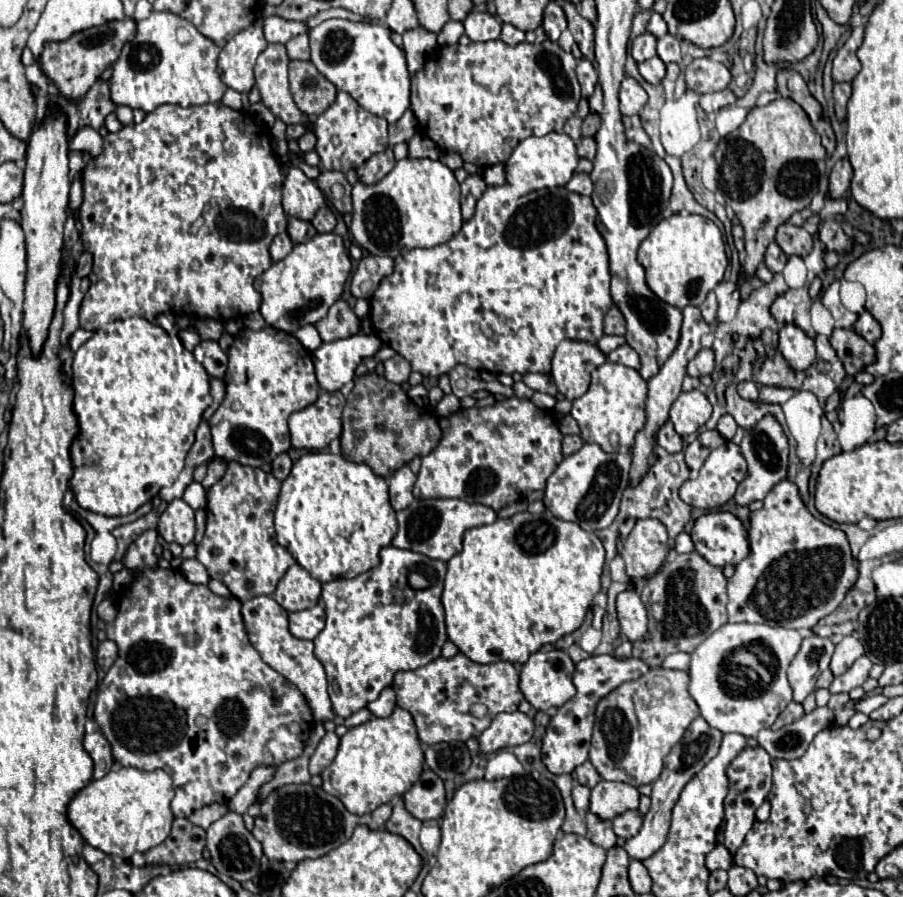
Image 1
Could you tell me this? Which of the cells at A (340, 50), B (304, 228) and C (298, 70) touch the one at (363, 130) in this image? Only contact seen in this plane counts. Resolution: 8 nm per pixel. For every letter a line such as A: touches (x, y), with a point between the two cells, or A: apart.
A: touches (363, 107)
B: apart
C: touches (329, 106)

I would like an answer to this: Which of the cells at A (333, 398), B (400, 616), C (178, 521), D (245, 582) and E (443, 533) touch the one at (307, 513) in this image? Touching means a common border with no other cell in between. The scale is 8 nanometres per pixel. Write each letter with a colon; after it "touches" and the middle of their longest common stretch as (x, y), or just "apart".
A: touches (315, 450)
B: touches (364, 571)
C: apart
D: touches (275, 530)
E: touches (397, 528)

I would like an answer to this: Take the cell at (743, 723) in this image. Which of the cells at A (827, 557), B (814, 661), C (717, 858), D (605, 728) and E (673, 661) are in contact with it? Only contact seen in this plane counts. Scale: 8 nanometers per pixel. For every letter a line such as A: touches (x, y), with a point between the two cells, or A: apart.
A: touches (766, 624)
B: touches (788, 667)
C: apart
D: touches (691, 694)
E: touches (690, 662)

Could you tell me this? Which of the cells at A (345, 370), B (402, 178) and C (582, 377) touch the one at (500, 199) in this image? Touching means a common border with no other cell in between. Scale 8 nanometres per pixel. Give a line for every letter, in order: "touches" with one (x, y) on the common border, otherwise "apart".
A: touches (378, 338)
B: touches (430, 247)
C: touches (561, 341)

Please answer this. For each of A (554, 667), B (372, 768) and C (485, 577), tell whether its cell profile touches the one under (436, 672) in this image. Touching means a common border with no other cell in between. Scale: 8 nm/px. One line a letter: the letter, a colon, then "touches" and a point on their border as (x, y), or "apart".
A: touches (518, 684)
B: touches (414, 723)
C: touches (488, 663)

